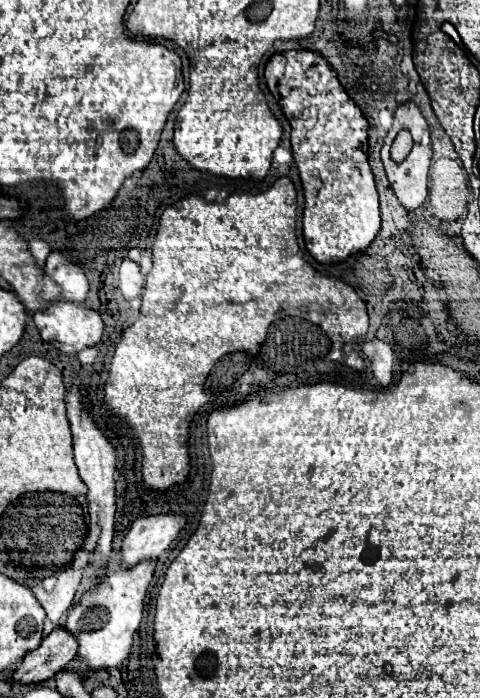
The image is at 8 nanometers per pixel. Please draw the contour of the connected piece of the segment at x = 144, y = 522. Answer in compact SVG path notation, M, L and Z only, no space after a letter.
M176 514L146 516L134 520L132 528L124 536L120 550L124 568L134 568L142 560L158 558L172 544L184 524L184 516Z

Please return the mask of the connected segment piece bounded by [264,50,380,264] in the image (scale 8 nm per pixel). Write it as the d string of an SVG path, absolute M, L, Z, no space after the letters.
M286 52L286 54L274 54L268 64L266 64L266 70L264 70L264 78L266 78L266 86L270 90L270 94L274 98L278 98L278 106L282 108L282 112L286 114L290 126L292 126L292 136L290 136L290 142L292 142L292 154L294 154L294 162L298 166L298 172L300 172L300 180L302 180L302 188L304 188L304 242L306 242L306 248L310 252L310 256L320 262L320 264L334 264L334 262L342 262L346 260L348 256L352 254L358 254L358 252L364 252L372 242L374 238L378 236L380 232L380 210L378 210L378 192L376 192L376 186L374 186L374 174L368 166L368 122L366 118L362 116L360 108L348 98L348 94L344 92L344 88L340 86L338 78L336 78L336 72L330 70L330 66L326 64L326 60L316 54L316 52Z

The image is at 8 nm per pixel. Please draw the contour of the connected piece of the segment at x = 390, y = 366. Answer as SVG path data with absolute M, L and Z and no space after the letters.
M364 340L362 352L372 362L372 372L380 386L388 386L392 382L392 370L394 370L394 350L390 344L382 340Z

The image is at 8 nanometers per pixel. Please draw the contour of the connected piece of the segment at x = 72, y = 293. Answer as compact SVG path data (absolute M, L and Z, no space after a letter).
M52 252L46 260L44 272L48 278L52 278L60 286L62 300L84 302L88 294L88 280L84 276L84 270L78 264L70 262L65 254Z

